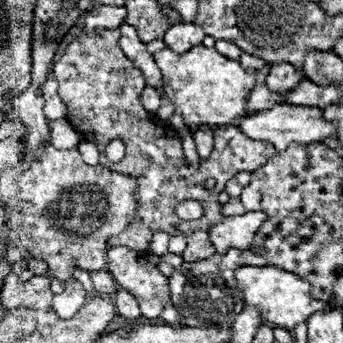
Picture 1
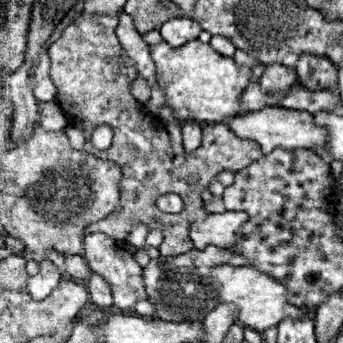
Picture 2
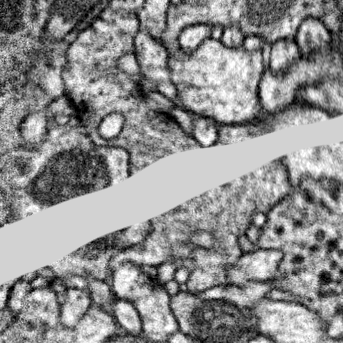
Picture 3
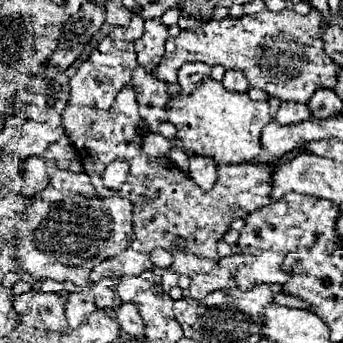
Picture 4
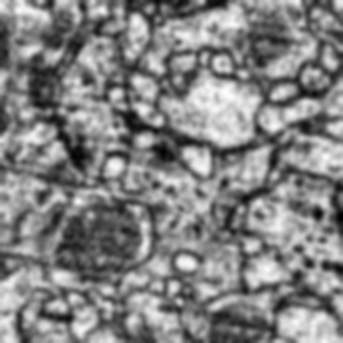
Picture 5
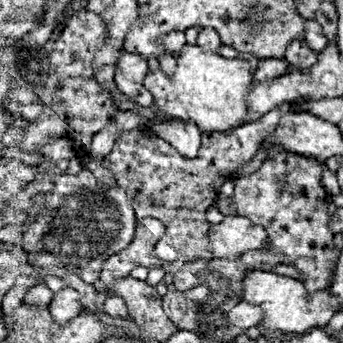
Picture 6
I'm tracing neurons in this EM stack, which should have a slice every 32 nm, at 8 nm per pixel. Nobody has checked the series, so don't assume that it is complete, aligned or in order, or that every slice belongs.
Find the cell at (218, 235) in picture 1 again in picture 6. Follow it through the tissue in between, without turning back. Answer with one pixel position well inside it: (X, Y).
(231, 240)

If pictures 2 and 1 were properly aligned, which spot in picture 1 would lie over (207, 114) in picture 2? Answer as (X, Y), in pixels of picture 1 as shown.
(218, 117)

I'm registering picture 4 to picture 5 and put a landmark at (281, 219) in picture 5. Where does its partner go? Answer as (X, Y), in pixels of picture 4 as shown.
(278, 238)

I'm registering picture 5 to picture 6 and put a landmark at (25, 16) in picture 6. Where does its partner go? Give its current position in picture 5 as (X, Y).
(38, 38)

